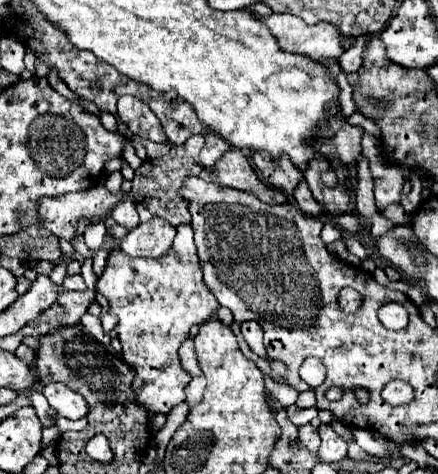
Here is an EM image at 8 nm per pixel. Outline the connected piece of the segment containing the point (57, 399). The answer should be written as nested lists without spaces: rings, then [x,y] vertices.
[[[47,384],[43,388],[45,398],[49,400],[49,406],[59,414],[69,420],[79,420],[87,416],[87,402],[81,398],[81,394],[75,394],[69,386],[65,384]]]

